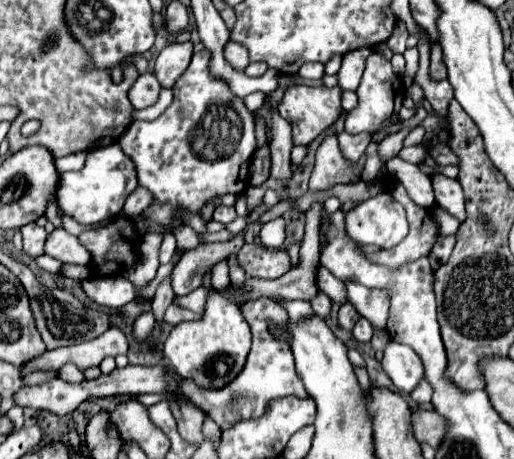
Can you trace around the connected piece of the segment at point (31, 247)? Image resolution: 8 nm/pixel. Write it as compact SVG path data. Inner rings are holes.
M29 223L25 227L21 227L23 233L23 251L29 257L39 257L45 253L45 239L47 239L47 231L35 223Z

